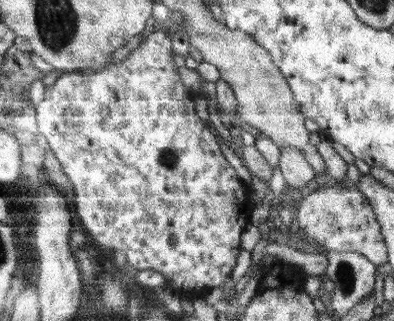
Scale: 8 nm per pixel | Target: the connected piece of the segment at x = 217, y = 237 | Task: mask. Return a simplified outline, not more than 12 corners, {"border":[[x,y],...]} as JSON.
{"border":[[153,26],[39,129],[80,221],[168,289],[229,283],[251,189]]}

